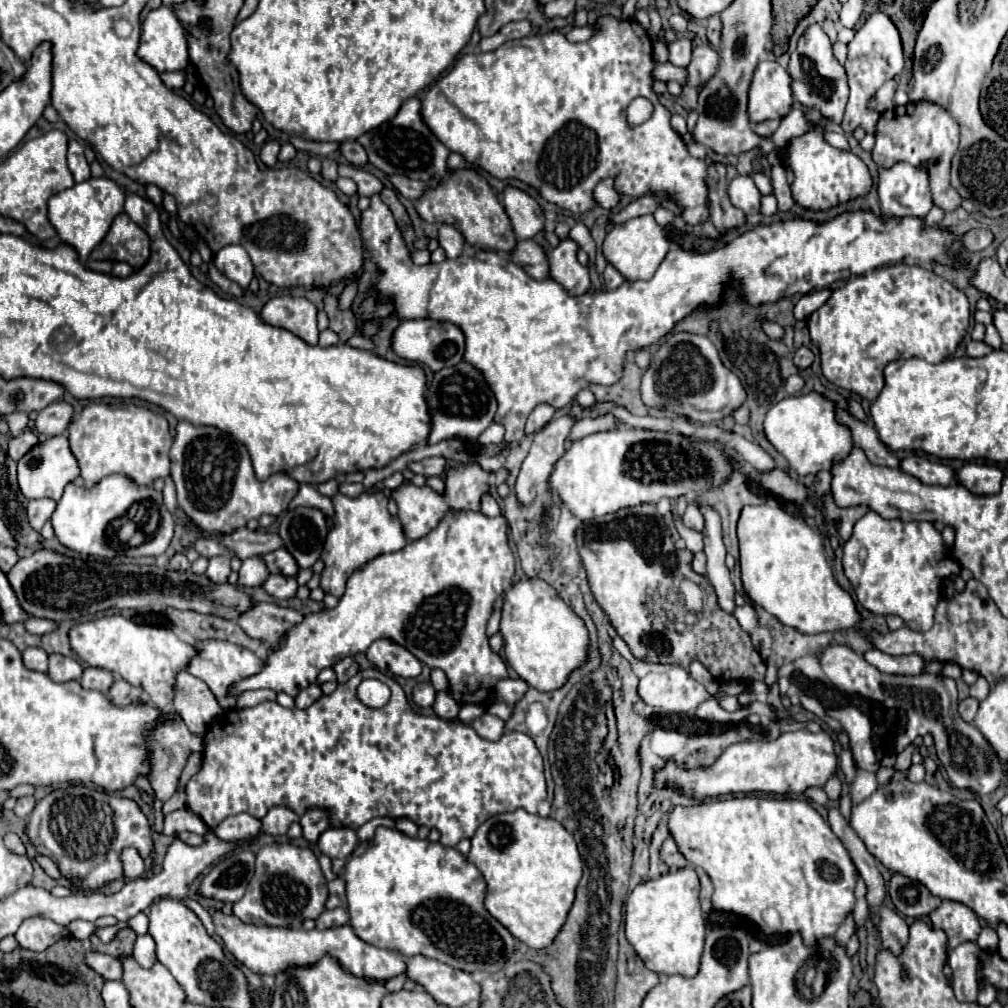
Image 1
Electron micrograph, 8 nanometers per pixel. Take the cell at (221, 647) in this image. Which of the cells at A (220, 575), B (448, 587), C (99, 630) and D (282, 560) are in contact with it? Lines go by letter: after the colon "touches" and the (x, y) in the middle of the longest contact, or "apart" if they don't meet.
A: apart
B: touches (245, 677)
C: touches (193, 656)
D: apart

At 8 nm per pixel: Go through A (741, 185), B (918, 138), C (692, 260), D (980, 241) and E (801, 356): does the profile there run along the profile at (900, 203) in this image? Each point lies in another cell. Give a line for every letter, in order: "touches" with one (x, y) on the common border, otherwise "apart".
A: apart
B: touches (907, 163)
C: touches (902, 218)
D: apart
E: apart

